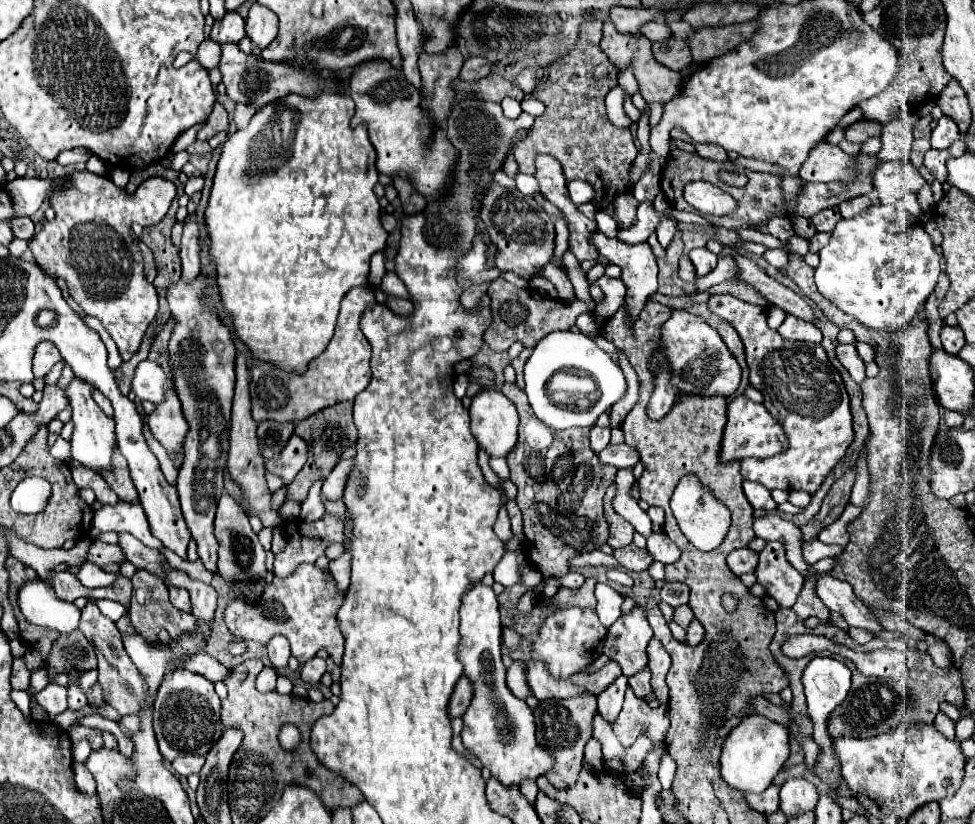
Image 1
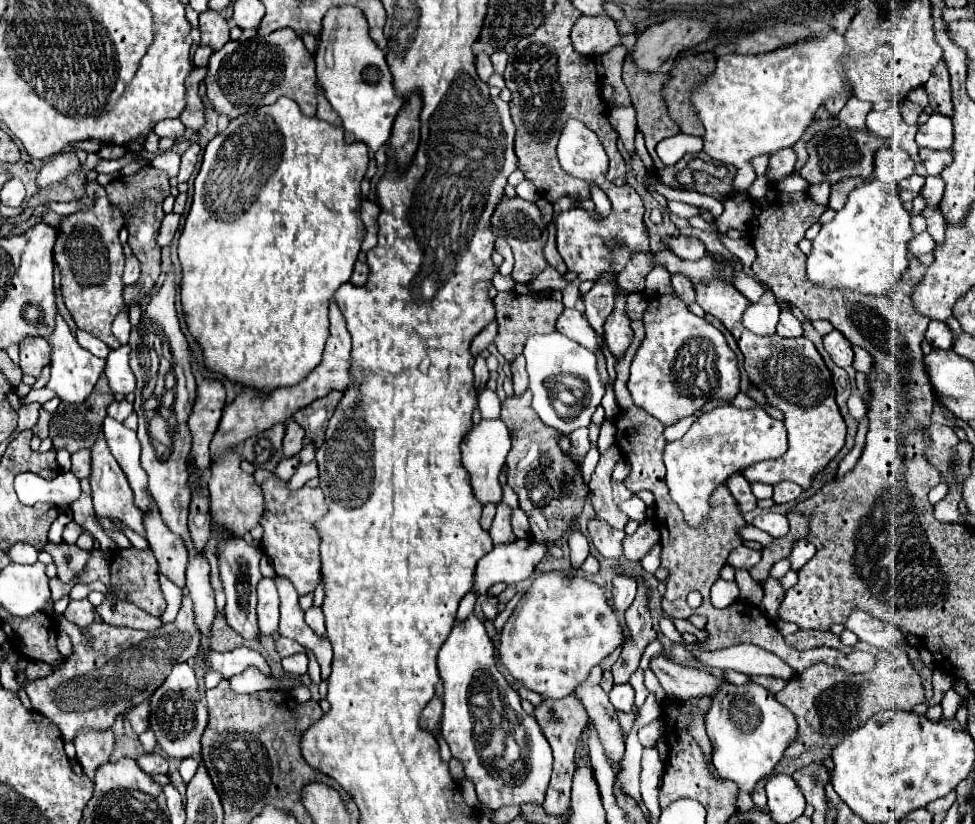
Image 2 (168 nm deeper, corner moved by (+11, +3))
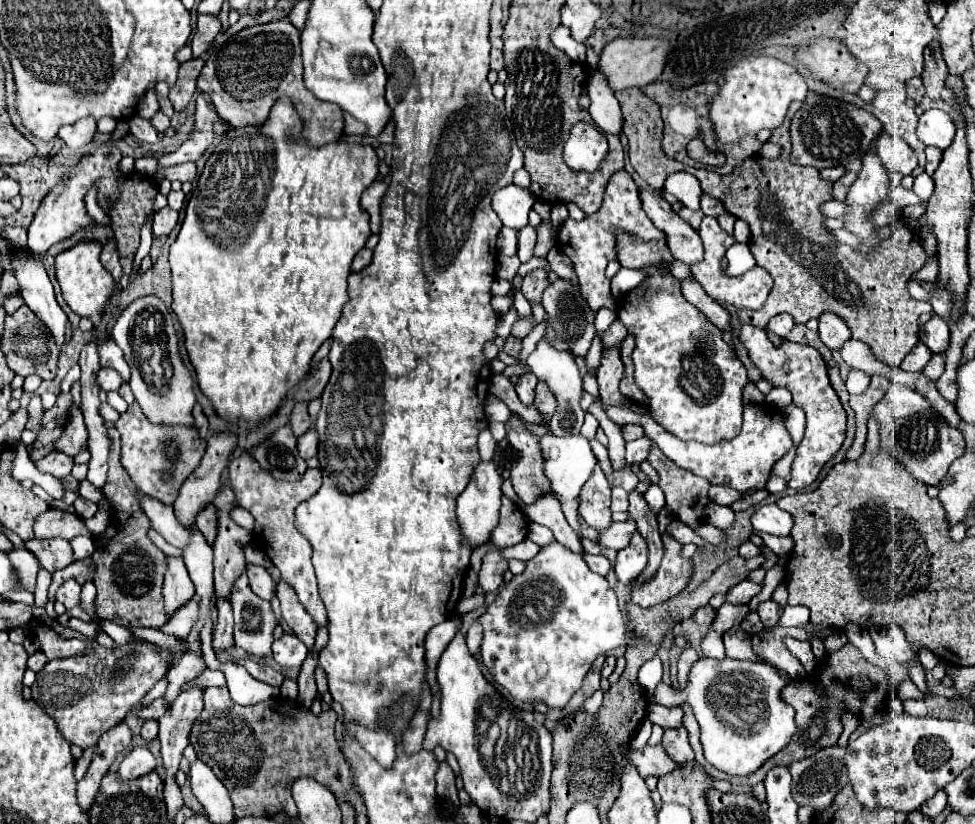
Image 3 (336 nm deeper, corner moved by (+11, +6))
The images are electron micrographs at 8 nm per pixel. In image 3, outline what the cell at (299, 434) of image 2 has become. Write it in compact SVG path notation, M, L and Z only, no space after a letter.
M297 402L291 414L291 428L295 432L295 436L301 436L303 432L307 432L311 428L311 416L307 412L307 404L305 402Z

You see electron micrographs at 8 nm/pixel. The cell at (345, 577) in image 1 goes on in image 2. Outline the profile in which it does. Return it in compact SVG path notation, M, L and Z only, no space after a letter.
M311 607L309 611L305 611L305 621L307 625L317 633L317 635L325 635L325 625L323 625L323 611L321 607Z

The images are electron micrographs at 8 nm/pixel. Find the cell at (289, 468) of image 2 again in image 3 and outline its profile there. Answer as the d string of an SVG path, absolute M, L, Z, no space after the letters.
M309 428L307 434L299 436L297 448L299 448L299 454L301 454L305 460L309 460L311 456L315 456L315 454L317 454L317 432L315 432L313 428Z

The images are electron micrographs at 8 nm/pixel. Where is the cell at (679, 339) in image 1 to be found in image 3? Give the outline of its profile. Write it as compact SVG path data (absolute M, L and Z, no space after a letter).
M667 262L641 268L647 274L645 280L617 300L617 318L635 338L635 384L649 398L649 416L679 440L697 440L709 444L731 440L739 434L743 422L741 398L743 386L747 384L747 370L737 354L723 342L723 332L713 326L703 312L695 310L695 306L685 300L681 282L665 272L665 268L669 268Z

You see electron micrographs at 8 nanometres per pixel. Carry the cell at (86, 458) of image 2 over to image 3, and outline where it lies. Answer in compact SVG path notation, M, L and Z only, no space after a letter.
M71 406L69 420L63 428L63 434L55 442L55 450L65 452L65 454L75 458L85 444L87 444L87 428L85 428L85 422L83 422L83 414L81 414L79 408Z

